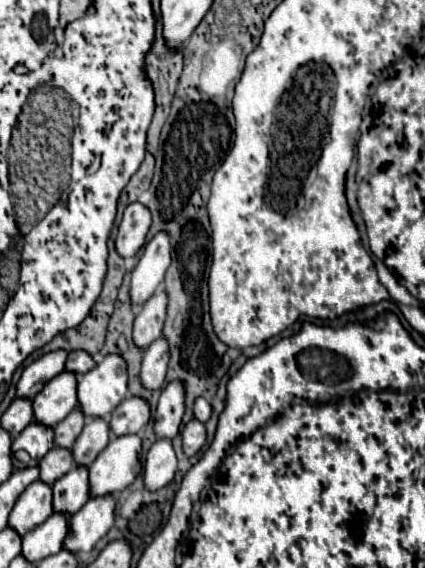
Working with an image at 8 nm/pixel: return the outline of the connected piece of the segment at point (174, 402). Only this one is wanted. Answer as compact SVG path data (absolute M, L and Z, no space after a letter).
M171 381L163 391L155 411L155 433L161 439L173 439L179 433L179 425L183 419L183 385L179 381Z

